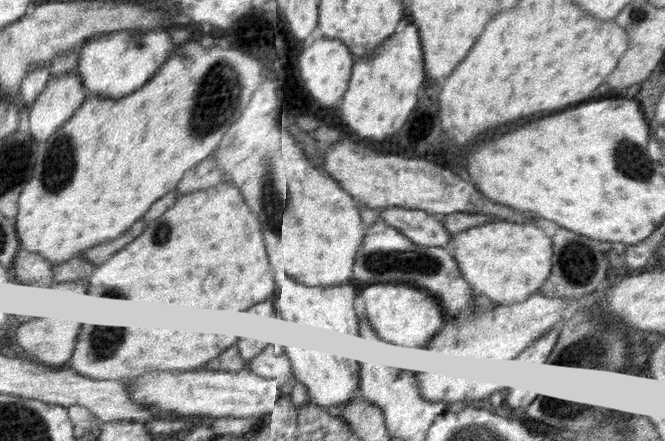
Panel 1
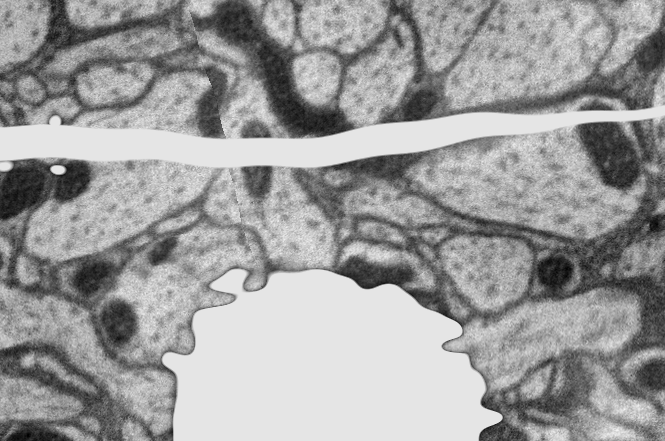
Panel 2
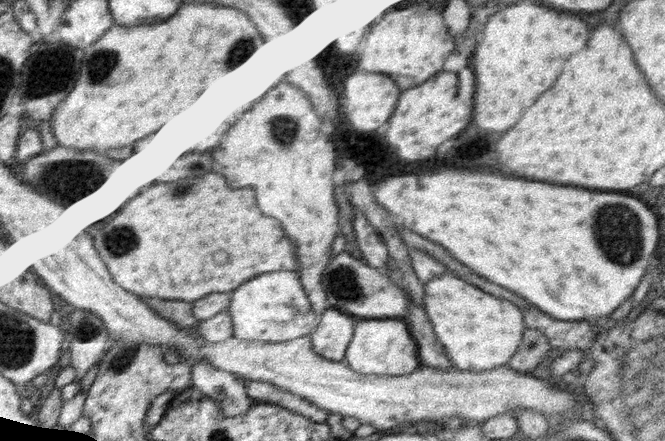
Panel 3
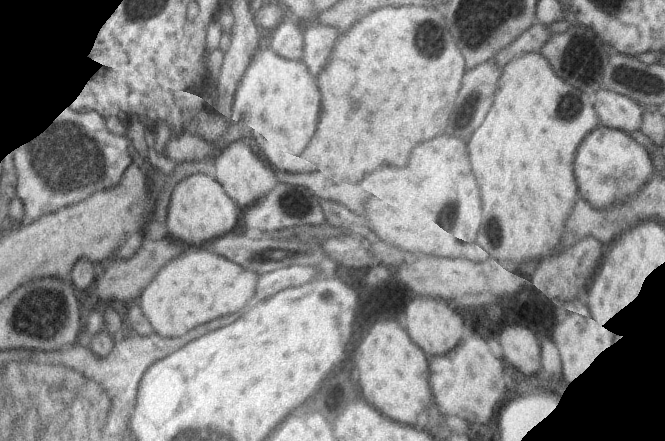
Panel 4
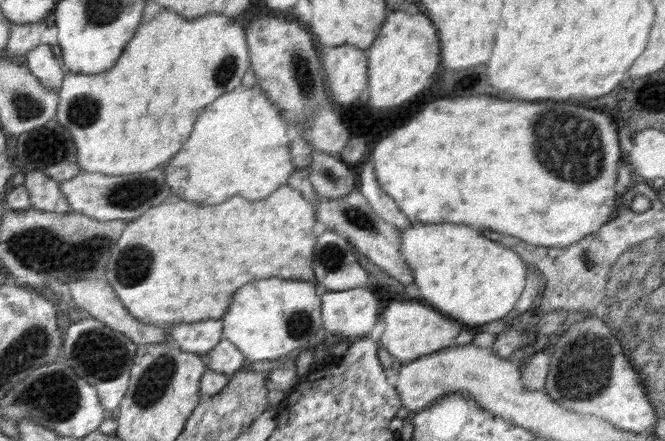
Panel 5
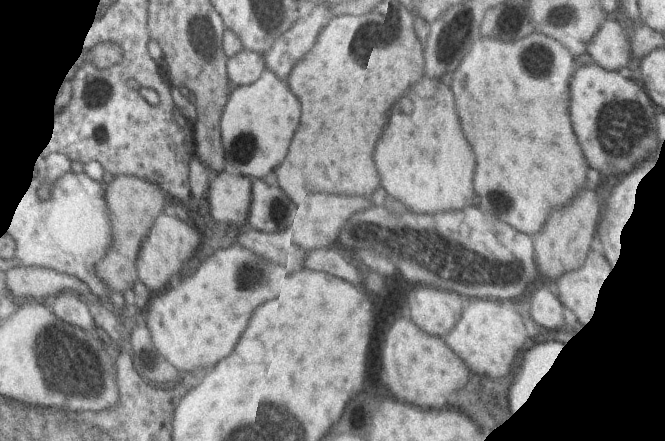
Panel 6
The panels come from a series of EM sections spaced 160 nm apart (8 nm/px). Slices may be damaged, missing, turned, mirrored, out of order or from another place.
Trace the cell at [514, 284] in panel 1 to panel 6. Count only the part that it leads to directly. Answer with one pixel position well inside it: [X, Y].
[195, 326]

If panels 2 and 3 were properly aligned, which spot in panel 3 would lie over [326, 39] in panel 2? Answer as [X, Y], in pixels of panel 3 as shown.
[385, 69]

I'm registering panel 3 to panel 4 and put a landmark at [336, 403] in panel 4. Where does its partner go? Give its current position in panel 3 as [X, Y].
[494, 133]

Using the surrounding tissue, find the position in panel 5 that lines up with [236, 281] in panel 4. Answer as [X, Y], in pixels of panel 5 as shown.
[439, 256]

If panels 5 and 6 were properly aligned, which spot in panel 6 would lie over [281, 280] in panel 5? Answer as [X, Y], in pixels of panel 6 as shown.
[280, 156]

